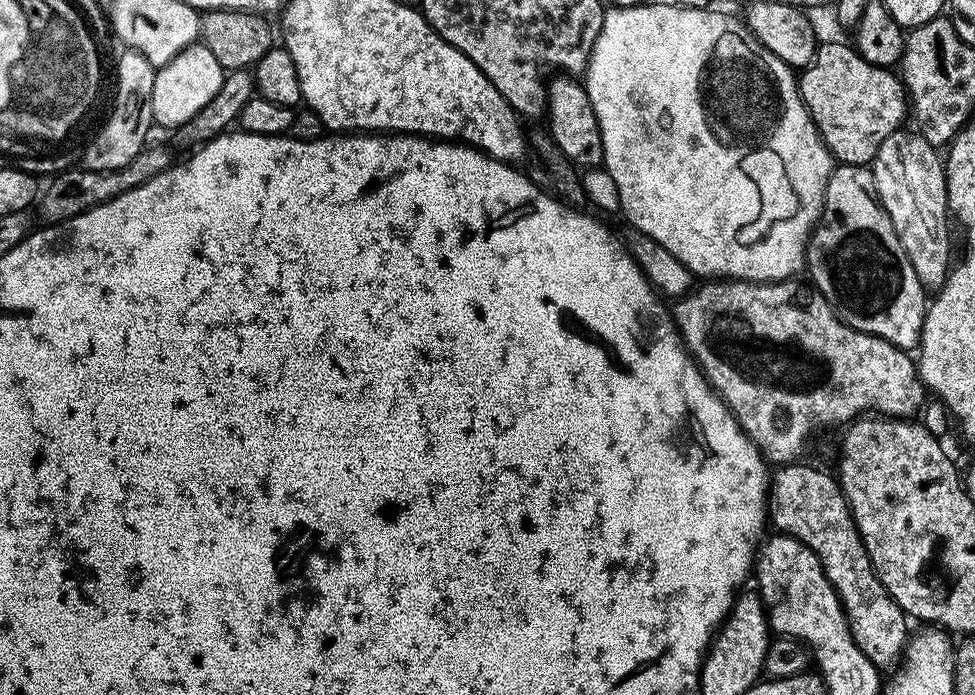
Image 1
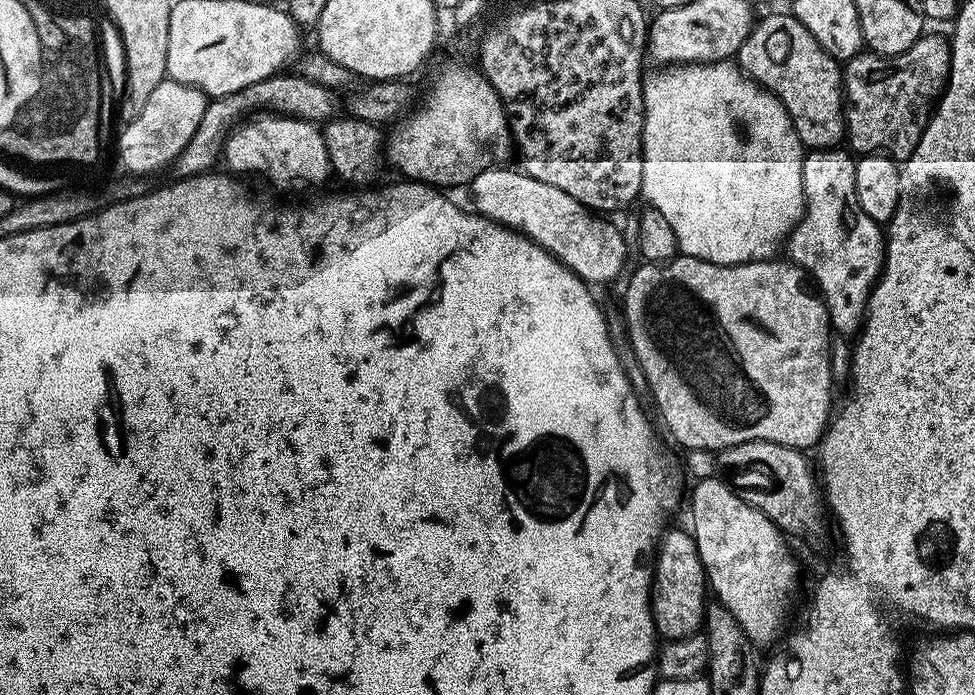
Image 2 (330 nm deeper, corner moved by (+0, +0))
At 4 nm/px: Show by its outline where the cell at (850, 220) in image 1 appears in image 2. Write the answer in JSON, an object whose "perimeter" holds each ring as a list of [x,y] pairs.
{"perimeter":[[[839,147],[825,148],[805,155],[802,166],[804,214],[788,237],[786,249],[787,255],[810,274],[828,305],[833,329],[839,335],[841,332],[848,336],[851,332],[859,333],[865,323],[872,289],[886,263],[886,236],[881,225],[872,220],[858,202],[854,182],[856,160],[847,151],[840,151]]]}

